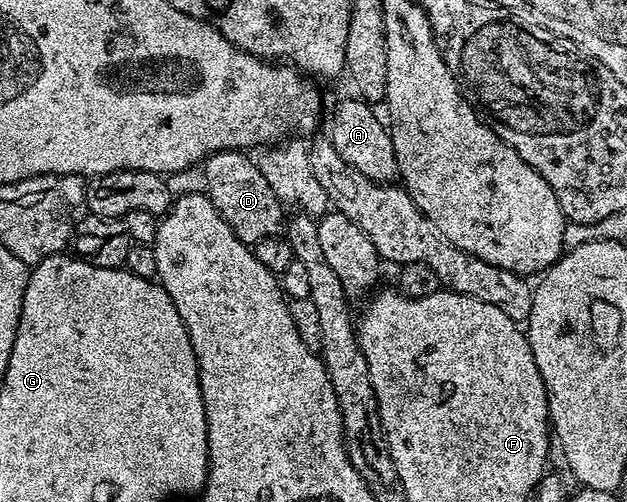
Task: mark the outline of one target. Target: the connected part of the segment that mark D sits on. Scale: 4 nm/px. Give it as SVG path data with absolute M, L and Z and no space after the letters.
M216 151L204 160L208 200L218 213L234 229L236 236L249 245L262 241L262 237L280 235L286 227L285 204L270 189L266 177L262 177L260 164L251 154L244 151Z

